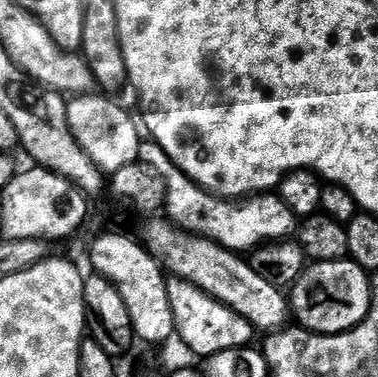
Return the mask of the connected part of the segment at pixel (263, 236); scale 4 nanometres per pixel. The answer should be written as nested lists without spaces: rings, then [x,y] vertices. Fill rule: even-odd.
[[[143,141],[140,145],[138,163],[150,168],[161,179],[164,188],[164,211],[173,226],[191,235],[203,235],[205,239],[216,241],[229,251],[250,253],[266,243],[289,240],[300,226],[298,216],[292,213],[292,209],[288,209],[288,205],[284,205],[282,198],[276,193],[251,195],[241,201],[219,199],[217,195],[206,194],[170,160],[168,153],[164,153],[164,149],[160,149],[160,145],[153,141]]]

